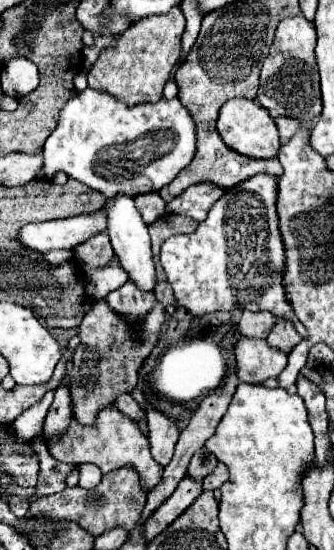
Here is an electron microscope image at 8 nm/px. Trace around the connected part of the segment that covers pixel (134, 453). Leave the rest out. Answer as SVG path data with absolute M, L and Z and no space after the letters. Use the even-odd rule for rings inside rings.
M115 405L101 409L97 413L93 425L81 425L81 423L77 423L75 417L71 417L71 425L65 431L65 435L59 435L57 439L55 437L47 439L47 447L49 447L49 453L57 461L71 463L71 465L93 463L103 473L109 473L109 471L115 471L115 469L121 469L121 467L129 465L139 473L141 487L145 491L151 491L163 477L163 467L159 463L155 463L155 459L151 457L147 437L139 431L137 423L131 421L121 411L117 411Z

